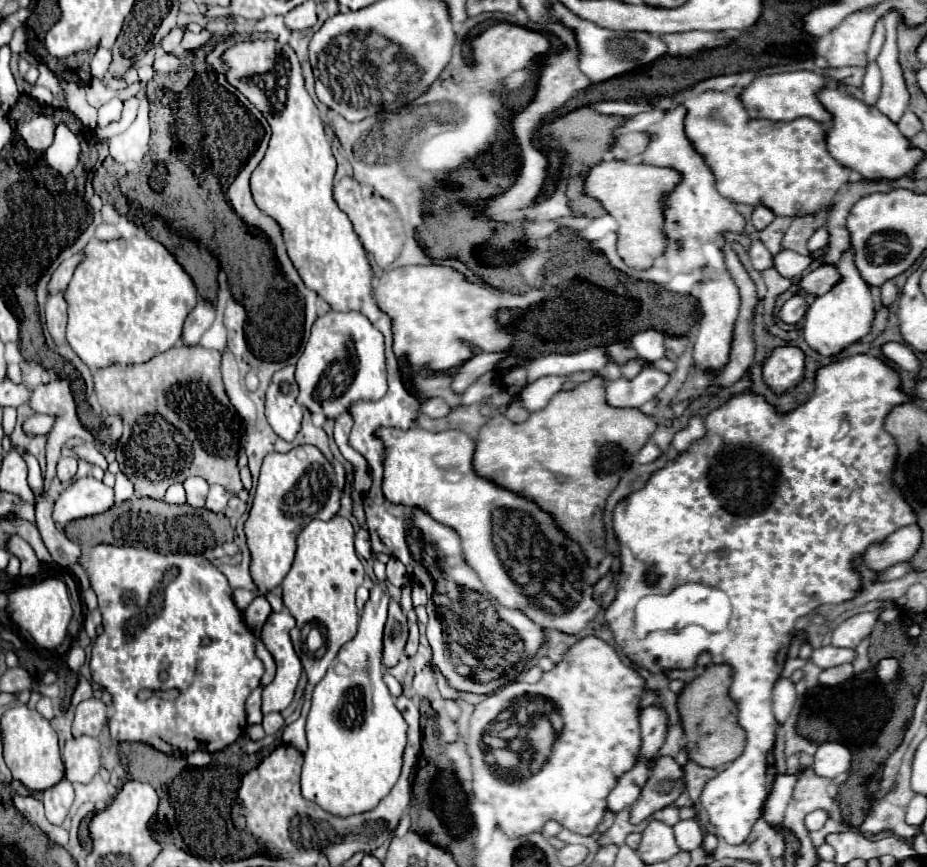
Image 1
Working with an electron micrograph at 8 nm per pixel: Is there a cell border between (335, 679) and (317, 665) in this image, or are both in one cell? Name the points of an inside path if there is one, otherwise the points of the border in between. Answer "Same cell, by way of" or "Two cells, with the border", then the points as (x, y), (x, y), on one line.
Two cells, with the border (304, 753), (308, 749), (306, 721), (312, 706), (313, 688), (326, 676), (330, 665), (339, 655), (341, 648), (356, 636), (360, 613)

